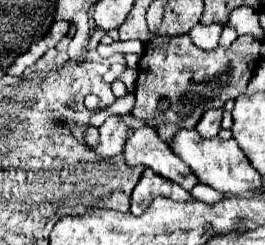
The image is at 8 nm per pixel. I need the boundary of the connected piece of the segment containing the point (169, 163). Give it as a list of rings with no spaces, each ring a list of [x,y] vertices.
[[[139,127],[133,129],[131,137],[123,145],[123,157],[127,167],[149,167],[161,177],[179,183],[183,189],[193,189],[199,181],[195,181],[195,175],[171,149],[159,139],[155,129],[151,127]]]

